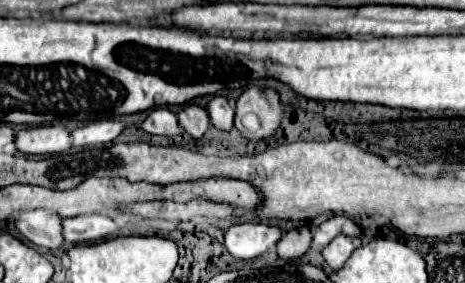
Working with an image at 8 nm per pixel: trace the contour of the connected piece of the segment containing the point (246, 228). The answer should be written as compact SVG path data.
M263 222L235 224L225 232L225 248L241 260L251 260L265 254L281 240L281 230Z

